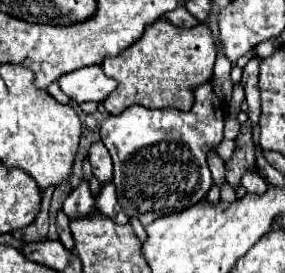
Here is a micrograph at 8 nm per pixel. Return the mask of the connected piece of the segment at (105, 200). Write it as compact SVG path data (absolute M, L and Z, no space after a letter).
M105 184L105 186L101 188L101 192L99 192L99 196L95 198L95 202L97 202L97 210L99 210L103 216L111 218L115 224L125 224L125 222L129 222L129 218L123 214L123 210L121 210L121 206L119 206L119 202L117 202L113 184Z

